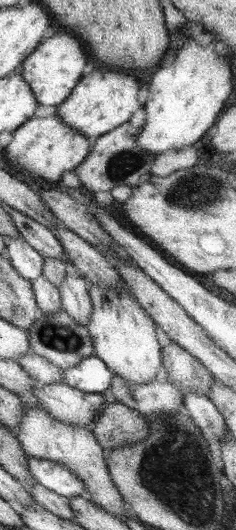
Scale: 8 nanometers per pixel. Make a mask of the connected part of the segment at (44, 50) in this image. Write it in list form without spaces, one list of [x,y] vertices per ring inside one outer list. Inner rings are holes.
[[[56,33],[54,37],[45,38],[45,41],[39,42],[38,47],[22,61],[18,70],[32,88],[40,105],[58,106],[66,97],[70,97],[71,89],[74,89],[74,85],[78,85],[78,81],[92,65],[94,63],[88,61],[82,41],[78,41],[76,37],[70,37],[70,33]]]

